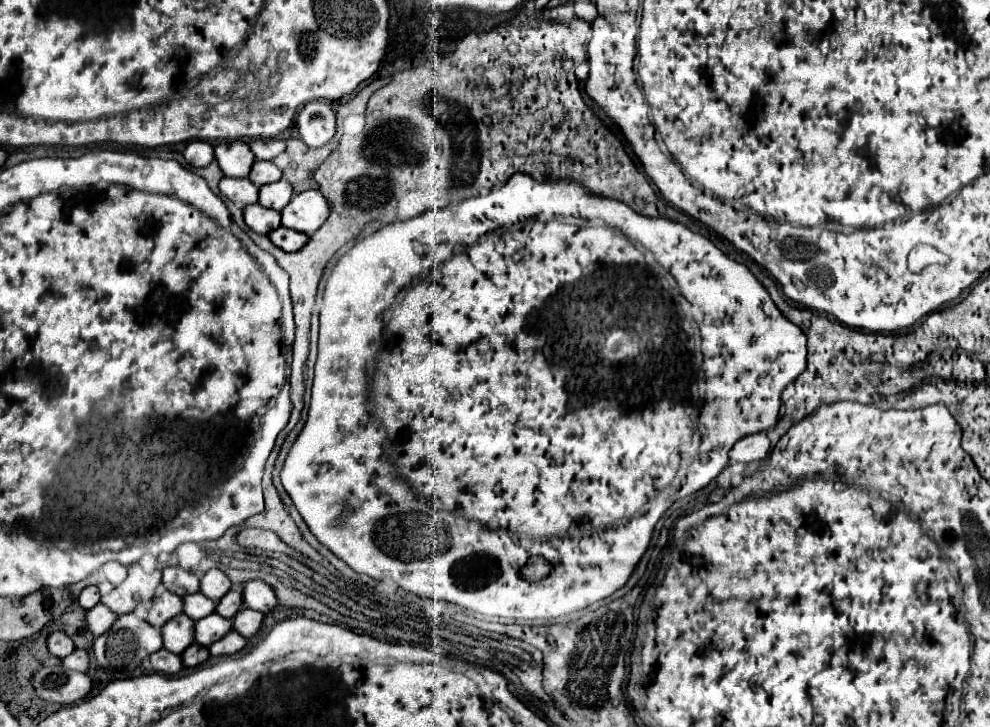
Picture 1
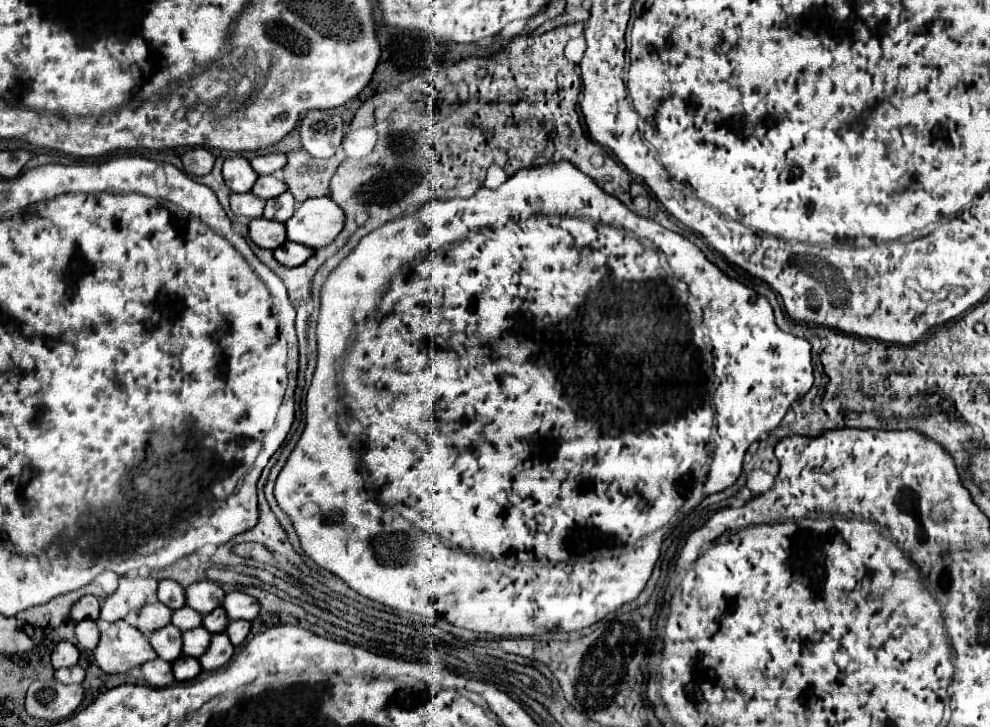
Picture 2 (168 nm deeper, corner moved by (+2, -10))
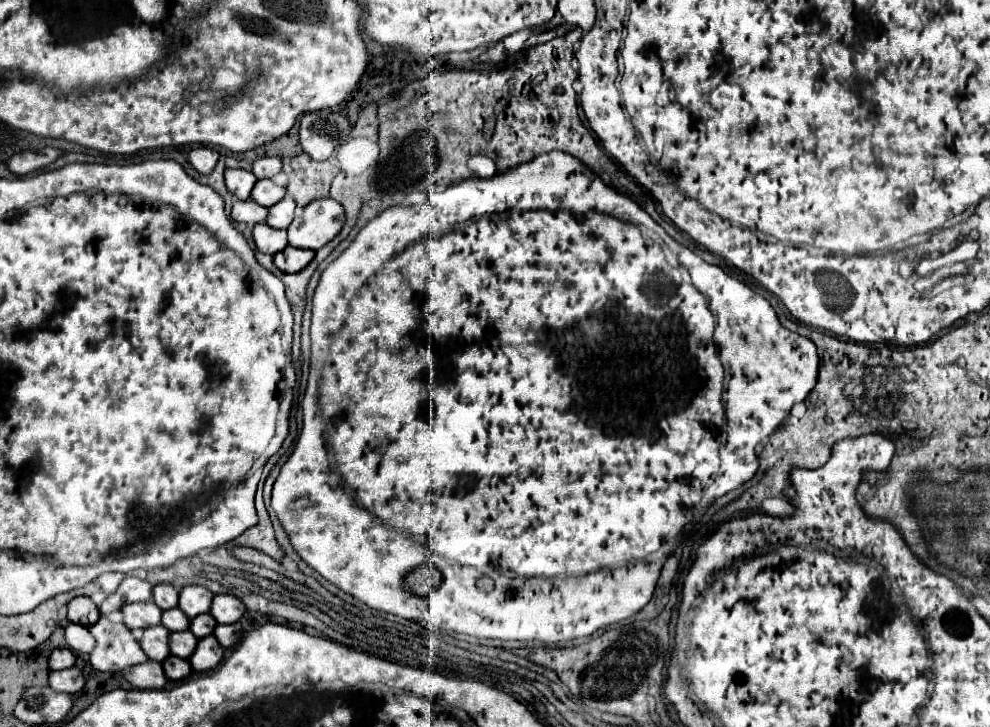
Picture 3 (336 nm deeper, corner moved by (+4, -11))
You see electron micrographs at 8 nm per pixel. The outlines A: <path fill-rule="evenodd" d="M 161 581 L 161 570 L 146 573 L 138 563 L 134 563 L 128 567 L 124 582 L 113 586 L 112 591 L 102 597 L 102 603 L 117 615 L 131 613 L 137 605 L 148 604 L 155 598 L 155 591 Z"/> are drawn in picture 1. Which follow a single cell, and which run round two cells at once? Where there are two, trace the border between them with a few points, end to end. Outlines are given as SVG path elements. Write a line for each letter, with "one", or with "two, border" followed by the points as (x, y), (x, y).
A: one

